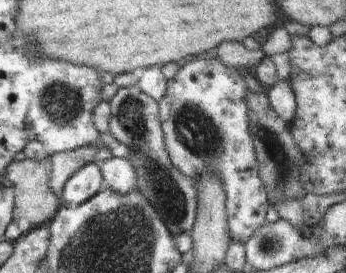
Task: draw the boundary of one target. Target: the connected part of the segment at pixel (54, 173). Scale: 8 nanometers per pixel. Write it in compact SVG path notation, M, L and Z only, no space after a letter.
M85 145L72 151L53 153L50 155L52 169L49 184L52 191L59 198L64 182L69 180L71 175L77 172L83 165L93 163L99 148L101 146L95 145L92 147L91 145Z

